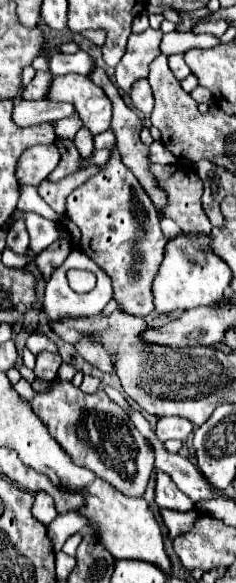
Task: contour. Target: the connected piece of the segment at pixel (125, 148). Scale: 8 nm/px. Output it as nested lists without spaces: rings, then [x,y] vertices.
[[[96,68],[96,70],[90,74],[90,78],[92,78],[94,84],[98,84],[98,86],[106,92],[106,96],[108,96],[110,102],[112,102],[112,110],[114,110],[114,116],[112,116],[112,132],[114,132],[114,136],[116,136],[116,146],[118,146],[118,150],[120,150],[122,162],[124,162],[124,164],[134,172],[134,176],[140,180],[140,184],[144,186],[144,190],[148,192],[148,196],[152,198],[152,202],[156,204],[156,208],[162,208],[162,206],[166,204],[166,194],[156,186],[154,176],[148,172],[148,166],[150,166],[150,162],[148,162],[148,158],[146,158],[146,156],[148,156],[148,146],[142,144],[140,138],[138,138],[138,134],[140,134],[140,130],[142,130],[142,120],[140,120],[140,116],[126,106],[126,102],[124,102],[122,96],[118,94],[118,88],[110,82],[108,74],[106,74],[102,68]]]

